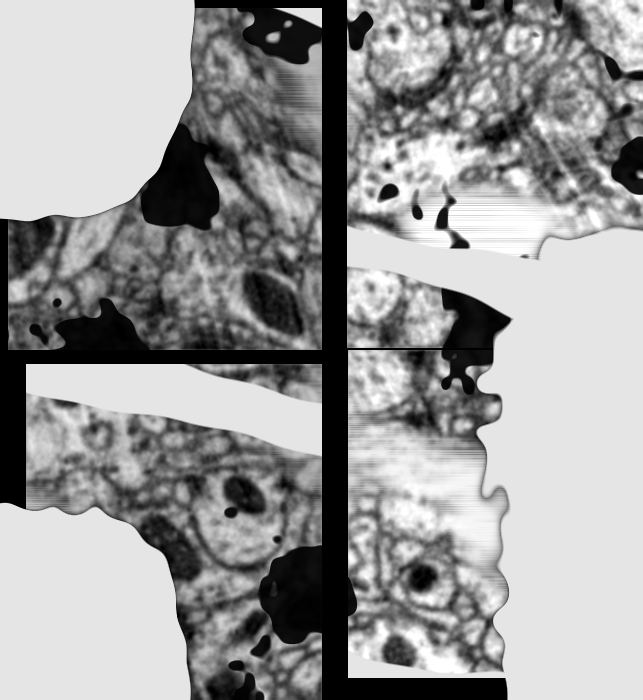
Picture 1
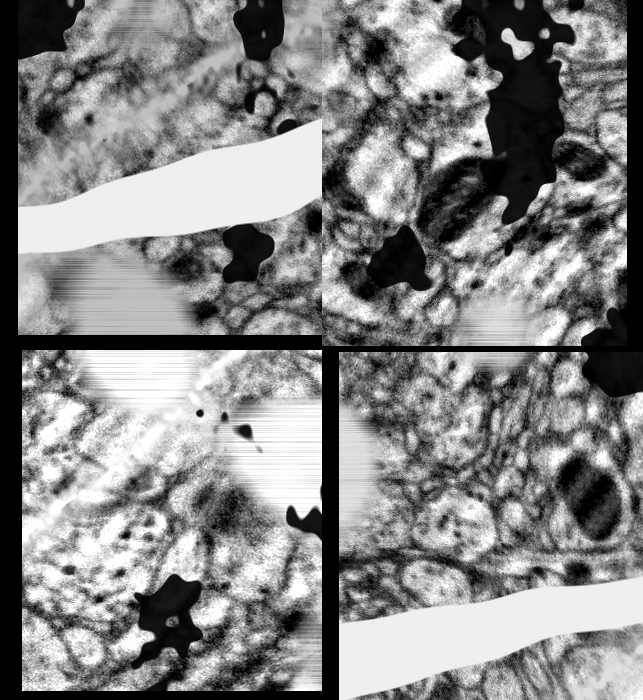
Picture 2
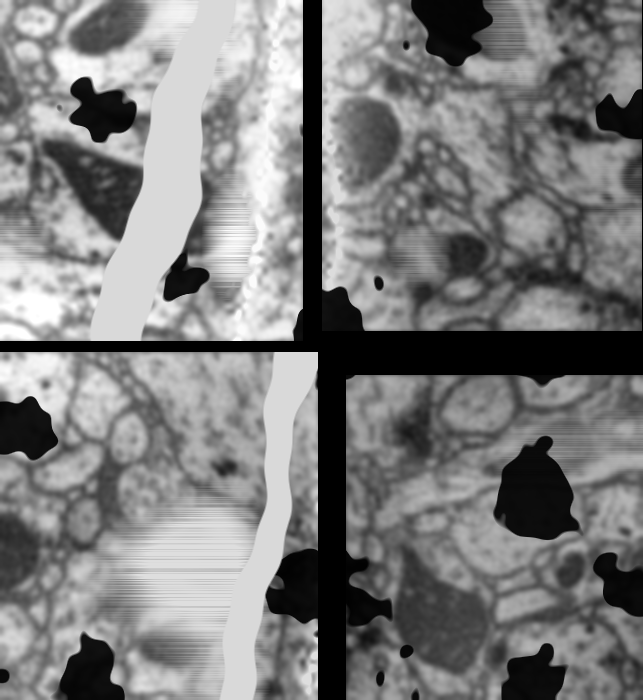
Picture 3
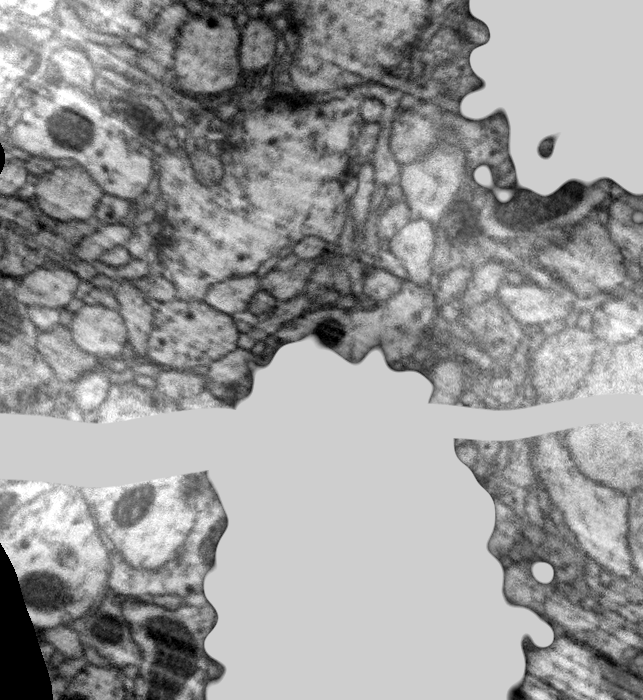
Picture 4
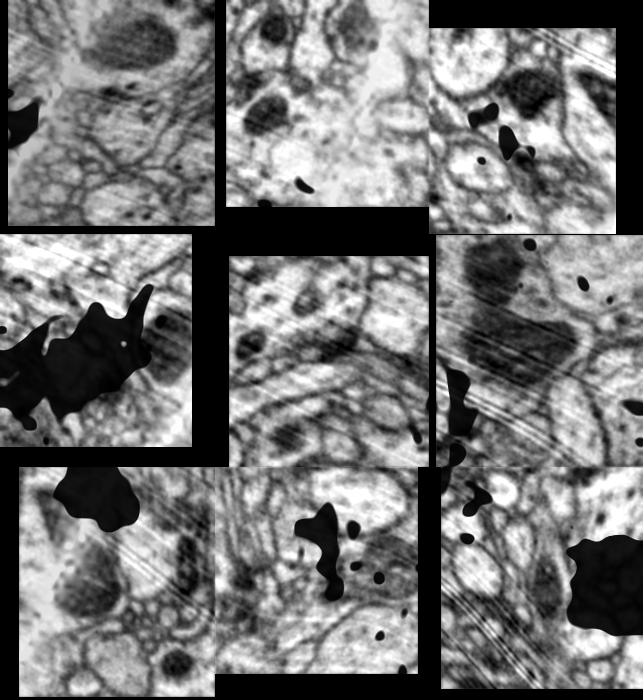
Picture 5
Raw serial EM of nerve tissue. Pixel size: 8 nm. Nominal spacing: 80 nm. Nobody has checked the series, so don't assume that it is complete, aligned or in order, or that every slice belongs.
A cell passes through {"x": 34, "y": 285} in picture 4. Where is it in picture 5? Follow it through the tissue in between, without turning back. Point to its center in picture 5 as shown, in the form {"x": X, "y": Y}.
{"x": 467, "y": 522}

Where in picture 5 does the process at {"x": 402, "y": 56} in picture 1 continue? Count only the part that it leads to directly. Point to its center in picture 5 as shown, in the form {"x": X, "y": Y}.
{"x": 128, "y": 136}

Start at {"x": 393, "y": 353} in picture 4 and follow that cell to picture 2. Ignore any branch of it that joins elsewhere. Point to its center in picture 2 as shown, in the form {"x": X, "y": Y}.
{"x": 431, "y": 38}

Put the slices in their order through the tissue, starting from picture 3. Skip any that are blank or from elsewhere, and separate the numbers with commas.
3, 5, 2, 1, 4

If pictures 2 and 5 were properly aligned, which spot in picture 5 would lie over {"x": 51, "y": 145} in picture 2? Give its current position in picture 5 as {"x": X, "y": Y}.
{"x": 118, "y": 401}

